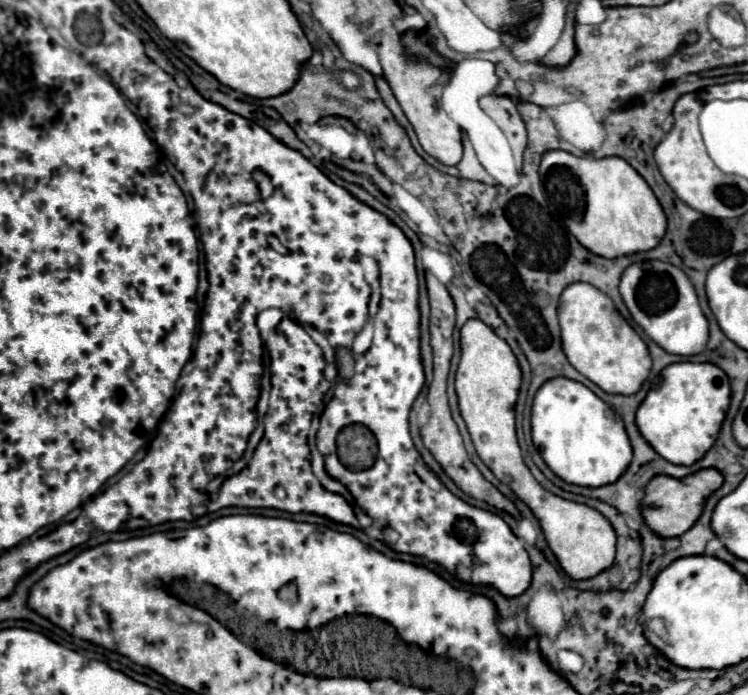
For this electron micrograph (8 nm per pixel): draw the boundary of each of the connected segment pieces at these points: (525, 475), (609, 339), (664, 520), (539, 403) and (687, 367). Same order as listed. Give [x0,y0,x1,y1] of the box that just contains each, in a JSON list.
[[456,319,616,581],[558,283,652,395],[640,469,724,537],[532,377,632,487],[636,363,730,465]]

